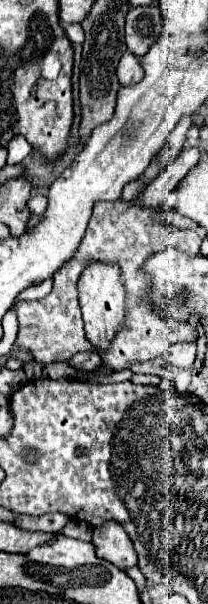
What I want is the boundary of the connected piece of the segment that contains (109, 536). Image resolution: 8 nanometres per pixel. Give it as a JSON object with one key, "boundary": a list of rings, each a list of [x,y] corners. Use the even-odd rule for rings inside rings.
{"boundary":[[[105,523],[105,527],[93,529],[93,545],[97,547],[97,555],[115,567],[127,571],[137,565],[137,553],[133,549],[133,541],[117,523]]]}

